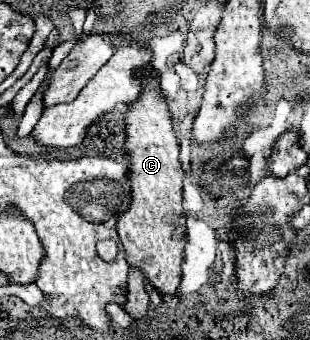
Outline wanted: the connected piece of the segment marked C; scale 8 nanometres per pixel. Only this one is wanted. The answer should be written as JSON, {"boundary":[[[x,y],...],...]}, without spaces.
{"boundary":[[[155,78],[143,80],[143,92],[135,104],[125,112],[125,152],[131,158],[131,186],[133,186],[133,202],[129,212],[125,212],[117,222],[117,232],[125,248],[125,256],[131,268],[139,270],[145,282],[167,296],[175,296],[183,278],[181,266],[185,262],[185,244],[187,244],[187,228],[185,228],[185,210],[183,210],[183,168],[179,160],[179,142],[173,130],[171,112],[167,108],[165,96],[161,88],[153,82]]]}

